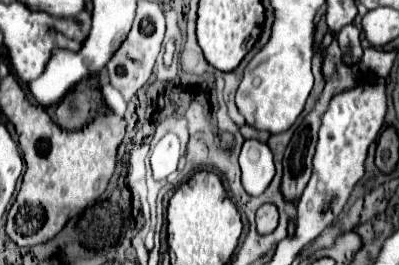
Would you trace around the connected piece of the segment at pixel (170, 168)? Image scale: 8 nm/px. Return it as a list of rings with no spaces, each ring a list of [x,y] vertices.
[[[166,134],[152,152],[152,172],[154,180],[164,180],[178,168],[180,160],[180,140],[174,134]]]

